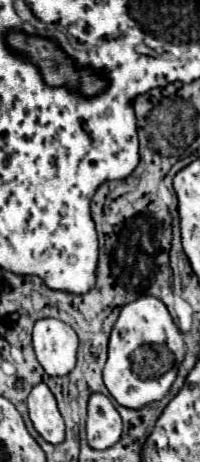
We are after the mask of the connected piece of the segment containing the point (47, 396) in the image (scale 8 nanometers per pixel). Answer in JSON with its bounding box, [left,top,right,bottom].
[27,383,65,445]

